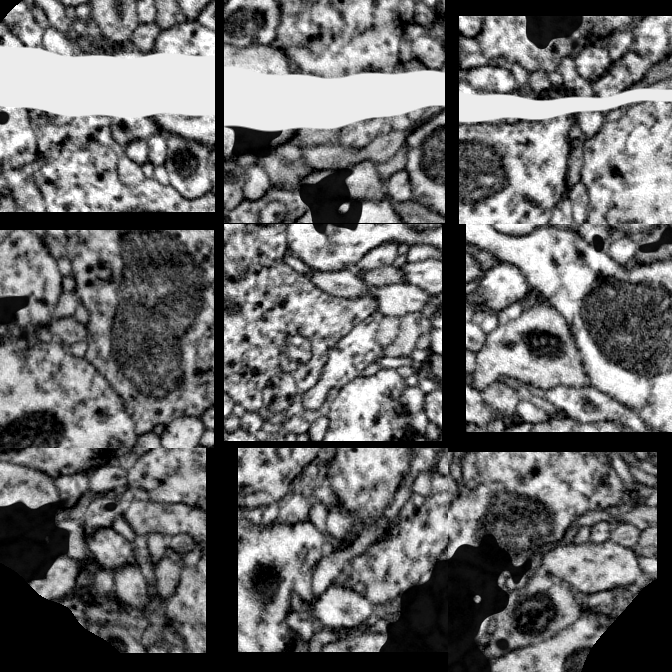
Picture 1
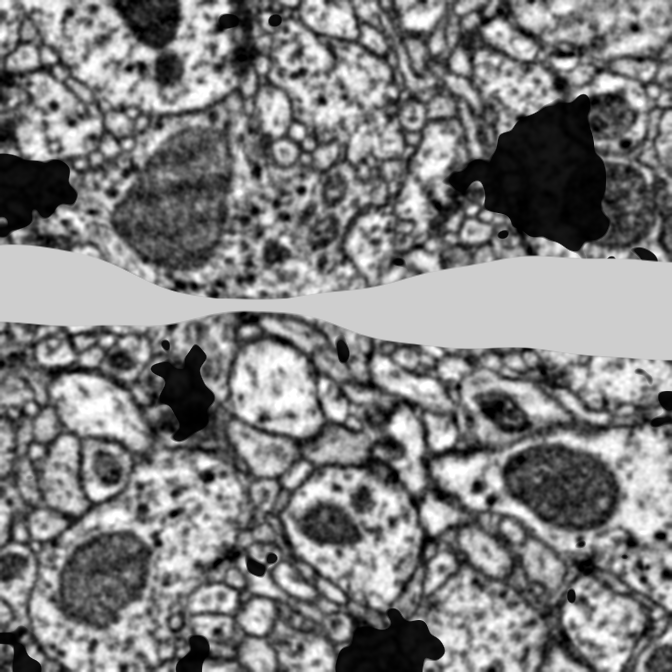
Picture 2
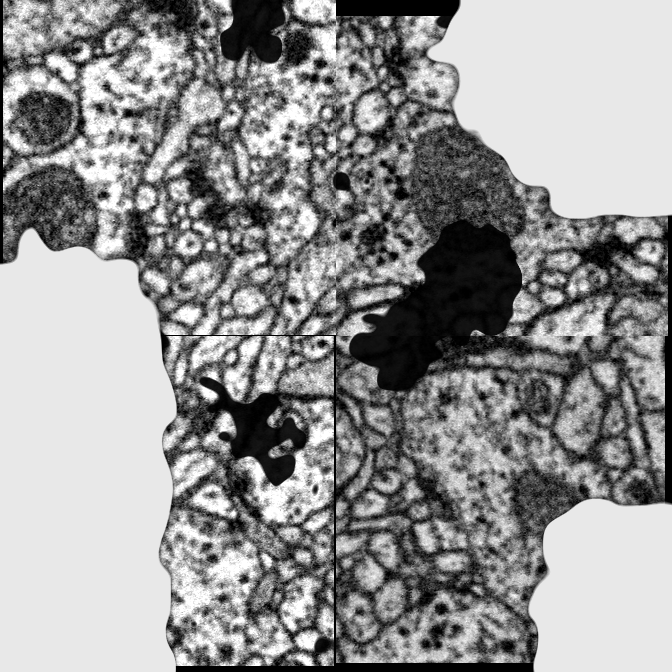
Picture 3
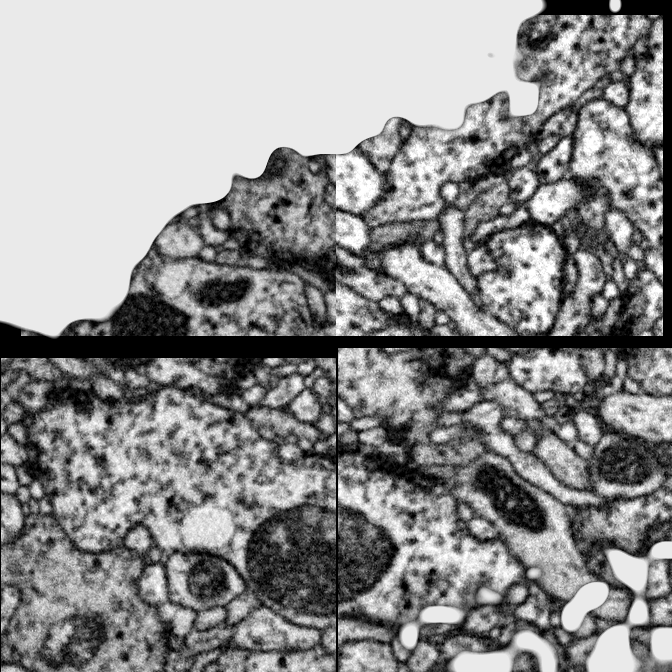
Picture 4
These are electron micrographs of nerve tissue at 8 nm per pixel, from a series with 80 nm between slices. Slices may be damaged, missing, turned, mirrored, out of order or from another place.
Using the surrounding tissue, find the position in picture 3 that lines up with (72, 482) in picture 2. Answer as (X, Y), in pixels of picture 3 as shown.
(576, 407)

